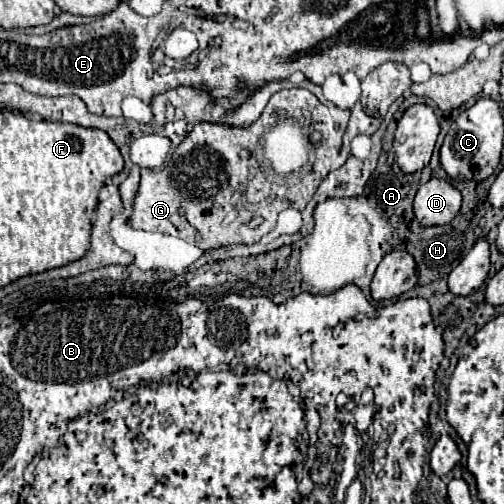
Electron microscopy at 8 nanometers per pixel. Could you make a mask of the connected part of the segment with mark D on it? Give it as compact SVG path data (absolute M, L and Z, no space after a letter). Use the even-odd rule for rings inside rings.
M430 178L414 198L414 216L422 226L440 226L454 220L460 212L460 192L442 178Z

